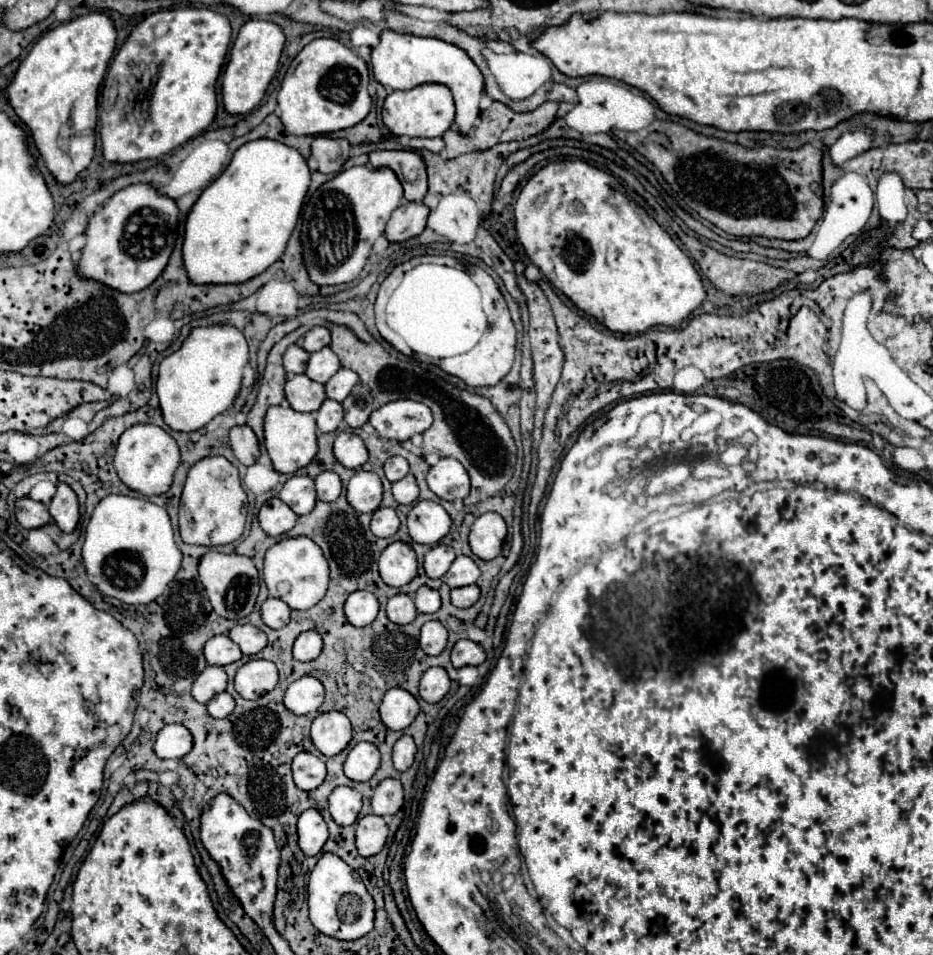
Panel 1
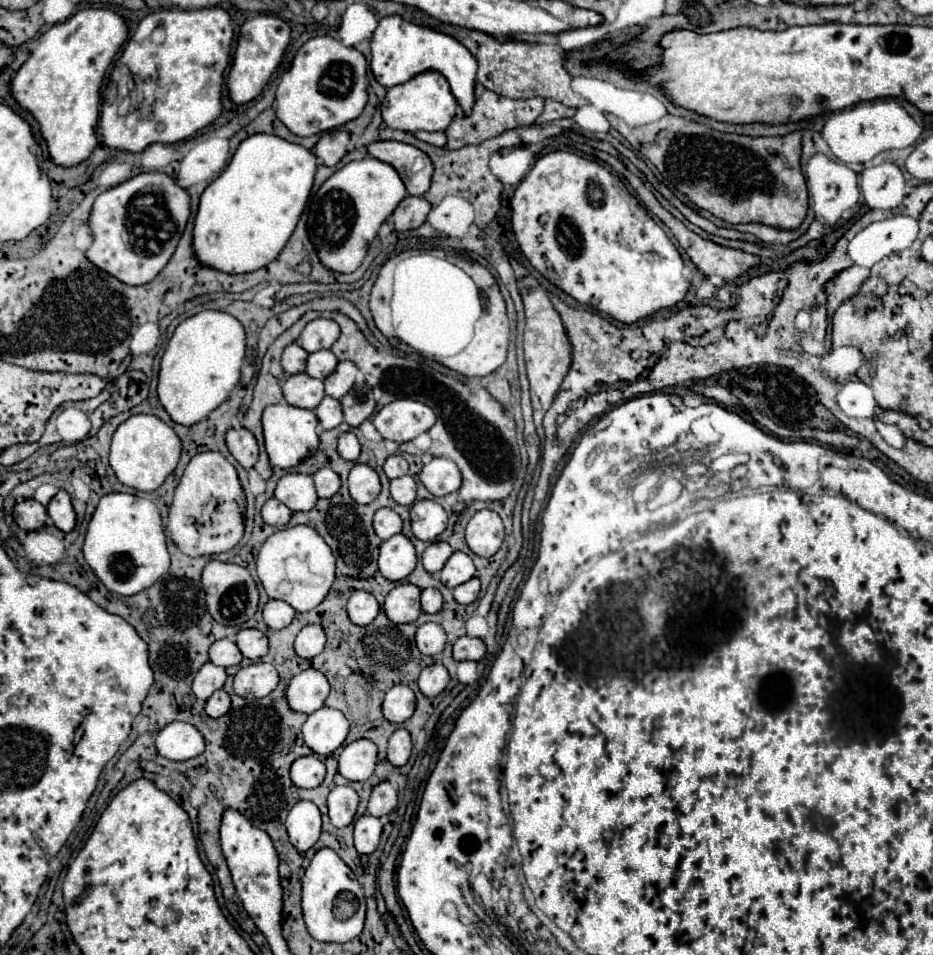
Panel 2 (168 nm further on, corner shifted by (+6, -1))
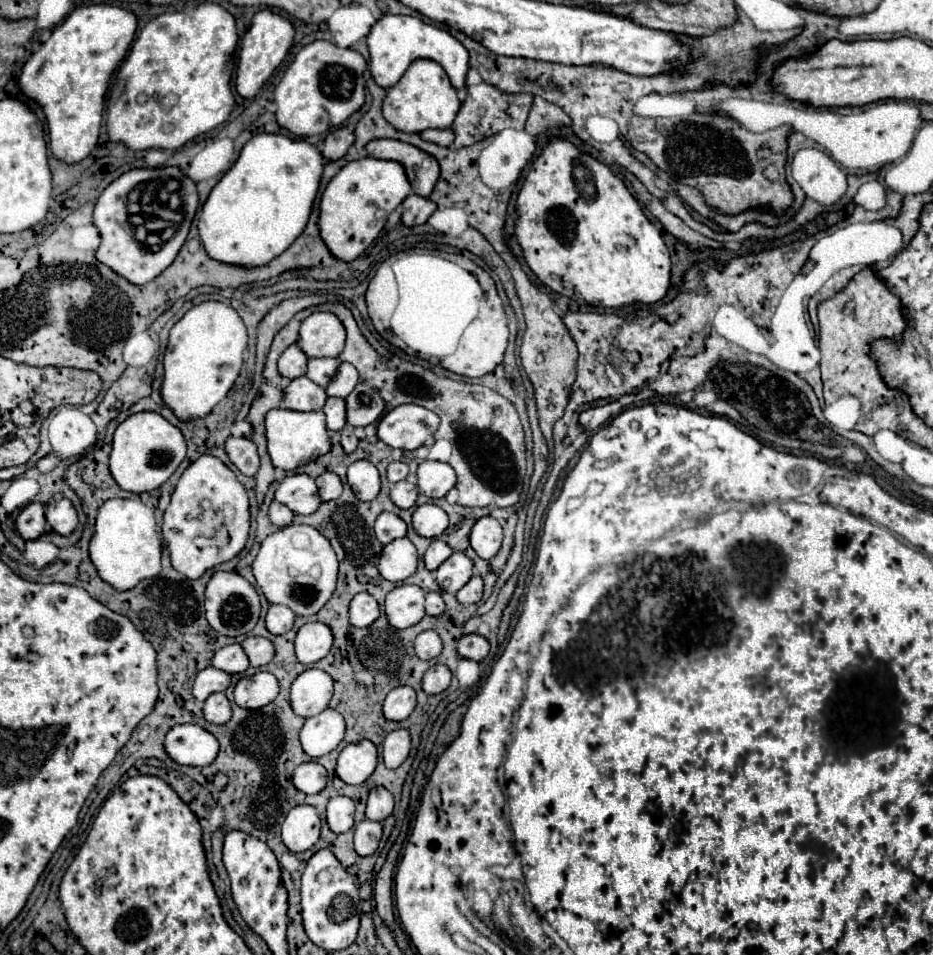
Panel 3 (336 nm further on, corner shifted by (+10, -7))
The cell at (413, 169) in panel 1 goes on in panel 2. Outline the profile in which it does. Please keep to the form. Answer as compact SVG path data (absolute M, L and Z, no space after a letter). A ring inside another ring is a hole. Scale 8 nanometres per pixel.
M377 141L367 147L369 155L389 163L405 183L409 195L421 197L429 185L433 175L431 159L413 145L405 145L399 141Z

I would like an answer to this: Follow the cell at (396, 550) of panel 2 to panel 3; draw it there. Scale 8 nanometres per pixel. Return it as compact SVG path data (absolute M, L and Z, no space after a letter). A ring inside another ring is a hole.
M407 537L391 541L389 545L383 547L379 559L379 573L387 581L401 583L407 577L411 577L415 569L417 569L417 549Z

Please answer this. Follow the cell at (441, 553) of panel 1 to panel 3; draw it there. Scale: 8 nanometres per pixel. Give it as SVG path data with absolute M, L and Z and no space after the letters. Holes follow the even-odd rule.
M435 539L429 547L427 547L427 551L425 551L425 555L423 555L423 559L425 559L425 565L427 565L427 569L437 569L443 561L447 561L449 557L451 557L451 547L445 543L445 541L441 541L441 539Z

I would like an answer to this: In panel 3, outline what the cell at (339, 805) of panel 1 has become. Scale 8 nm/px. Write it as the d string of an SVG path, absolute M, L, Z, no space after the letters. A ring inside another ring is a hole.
M333 797L327 805L327 823L333 833L345 833L353 827L355 803L349 797Z

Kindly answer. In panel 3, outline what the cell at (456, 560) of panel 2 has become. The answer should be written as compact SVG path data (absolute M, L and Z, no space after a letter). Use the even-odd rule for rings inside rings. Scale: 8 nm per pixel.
M453 553L445 565L439 565L435 571L435 579L441 589L449 593L457 593L471 577L475 575L475 565L465 553Z

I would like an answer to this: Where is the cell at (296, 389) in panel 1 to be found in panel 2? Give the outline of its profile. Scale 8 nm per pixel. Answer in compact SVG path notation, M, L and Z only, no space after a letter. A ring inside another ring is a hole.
M297 373L287 377L283 383L283 397L289 405L301 409L315 409L325 397L323 381L311 379L307 373Z

